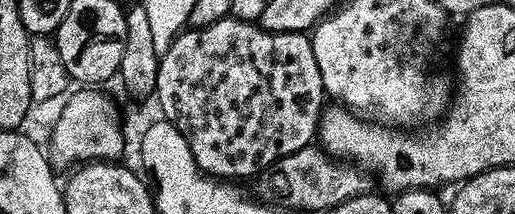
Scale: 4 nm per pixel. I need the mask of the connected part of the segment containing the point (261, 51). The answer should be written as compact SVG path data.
M231 16L219 19L202 29L190 28L189 30L193 35L193 113L173 113L173 120L170 123L187 139L187 143L191 147L191 155L198 167L201 168L202 173L214 179L237 179L233 177L253 179L261 170L268 169L279 159L314 144L319 133L327 94L323 87L323 79L319 75L319 63L315 63L313 42L305 33L272 33L261 28L260 24L240 21Z

